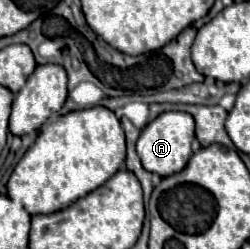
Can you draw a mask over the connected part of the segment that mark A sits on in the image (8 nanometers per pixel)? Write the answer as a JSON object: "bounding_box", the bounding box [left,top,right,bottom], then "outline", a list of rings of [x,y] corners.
{"bounding_box":[137,111,195,177],"outline":[[[165,111],[157,115],[151,123],[147,123],[145,129],[141,129],[141,135],[137,141],[137,155],[147,171],[163,177],[173,175],[187,165],[193,153],[191,149],[193,139],[195,139],[195,121],[191,119],[191,115],[183,111]]]}

